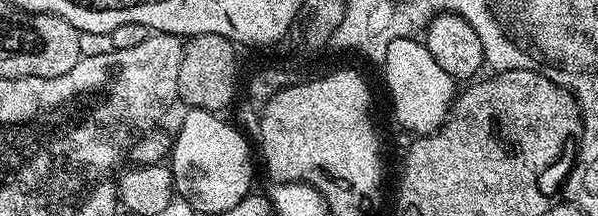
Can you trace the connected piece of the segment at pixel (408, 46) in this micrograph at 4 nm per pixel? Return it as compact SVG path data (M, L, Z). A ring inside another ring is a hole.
M416 37L400 38L395 40L387 48L383 59L385 65L385 86L389 89L389 98L393 101L393 114L397 117L397 122L405 130L410 130L410 135L420 136L422 134L432 134L434 130L441 127L441 123L449 117L451 107L455 101L455 79L439 64L435 64L435 56L426 48L424 41Z

